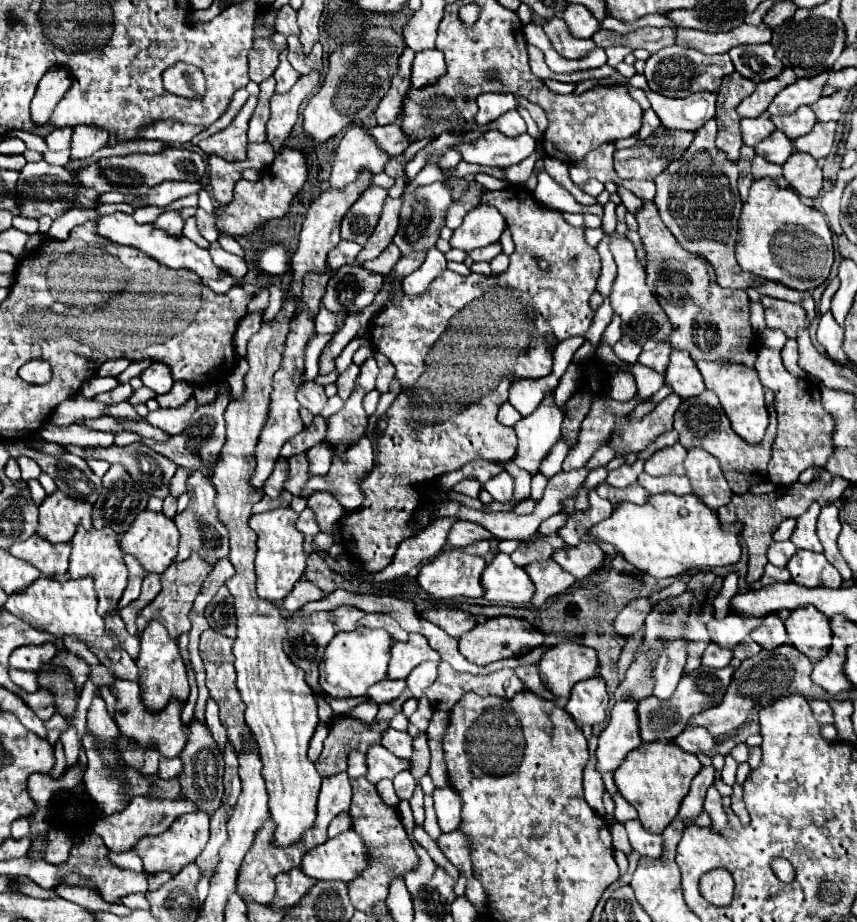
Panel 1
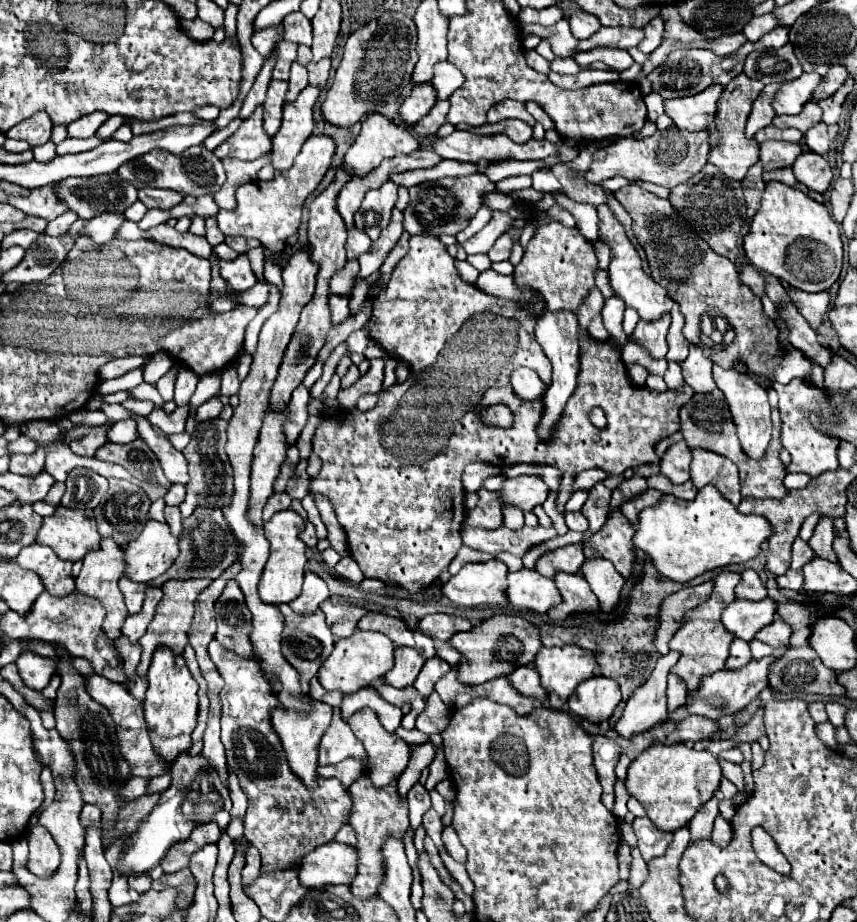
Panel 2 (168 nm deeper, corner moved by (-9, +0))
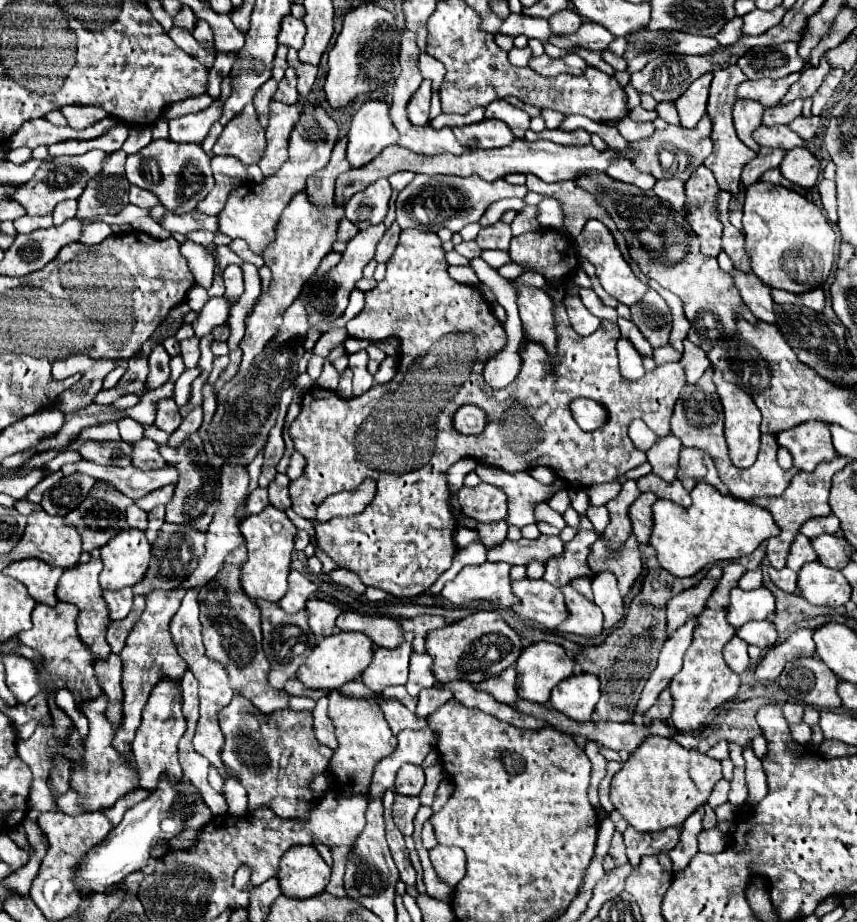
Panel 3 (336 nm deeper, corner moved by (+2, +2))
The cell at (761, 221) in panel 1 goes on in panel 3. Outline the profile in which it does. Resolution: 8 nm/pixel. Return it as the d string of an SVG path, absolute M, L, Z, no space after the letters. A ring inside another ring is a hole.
M765 181L753 183L745 189L743 227L751 269L765 285L789 293L805 293L821 287L829 277L837 235L823 211L803 195Z

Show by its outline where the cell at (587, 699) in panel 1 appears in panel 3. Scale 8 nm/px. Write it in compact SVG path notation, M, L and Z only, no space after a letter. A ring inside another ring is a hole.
M589 673L571 675L565 681L559 681L551 691L551 707L569 719L585 723L591 719L591 713L599 701L599 679Z

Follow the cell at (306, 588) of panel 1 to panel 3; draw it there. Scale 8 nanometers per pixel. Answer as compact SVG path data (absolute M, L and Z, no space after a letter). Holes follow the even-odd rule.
M291 571L289 575L289 587L285 597L279 601L279 605L287 611L287 613L297 613L301 609L305 609L307 599L317 591L317 585L311 583L305 575L301 575L299 571Z

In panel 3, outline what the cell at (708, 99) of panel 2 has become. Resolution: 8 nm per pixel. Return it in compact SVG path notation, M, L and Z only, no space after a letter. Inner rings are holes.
M705 73L675 101L681 125L691 129L697 125L697 121L707 113L707 97L709 97L709 85L711 85L713 73Z

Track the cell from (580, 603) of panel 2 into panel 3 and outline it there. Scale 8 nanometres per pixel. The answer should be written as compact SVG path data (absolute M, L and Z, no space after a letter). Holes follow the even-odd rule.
M571 585L561 587L569 613L571 617L559 625L561 633L573 633L573 635L581 635L581 637L597 637L603 633L603 613L601 609L591 603L589 599L585 599L583 595L579 595Z

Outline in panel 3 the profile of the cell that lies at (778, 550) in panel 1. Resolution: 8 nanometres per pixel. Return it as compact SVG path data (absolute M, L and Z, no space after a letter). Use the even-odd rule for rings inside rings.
M799 535L795 539L795 545L791 547L791 557L787 561L787 567L793 571L799 571L809 561L817 561L817 553L811 545L811 539L805 535Z

